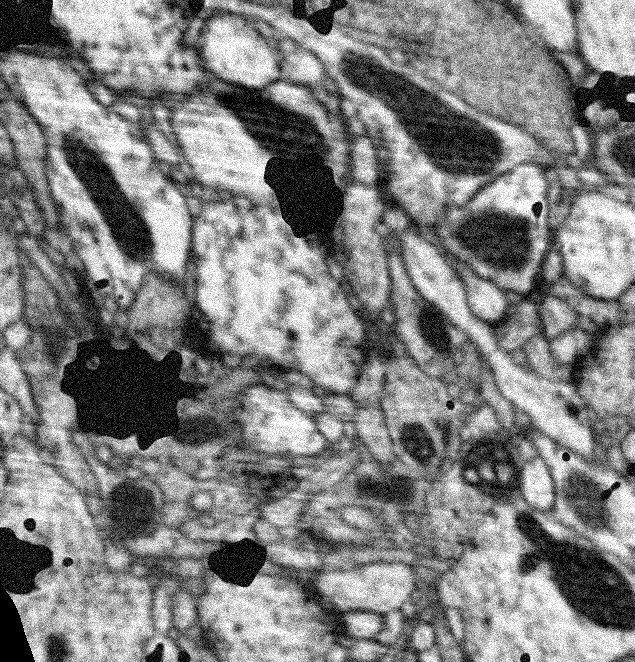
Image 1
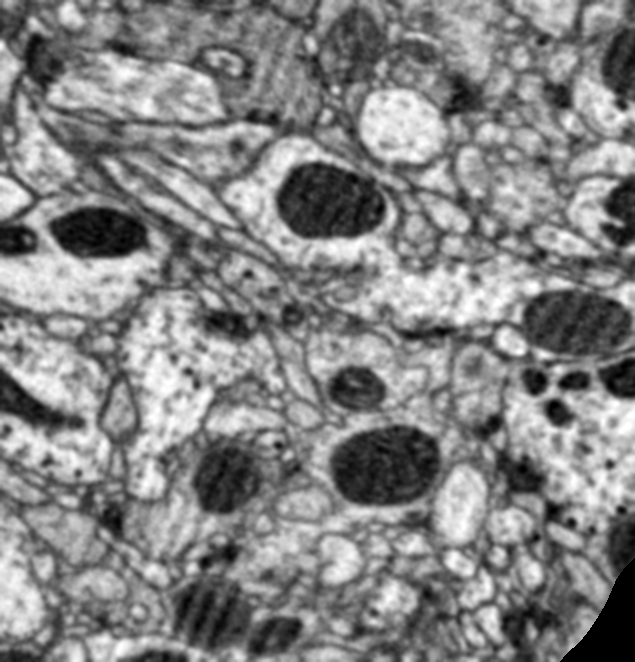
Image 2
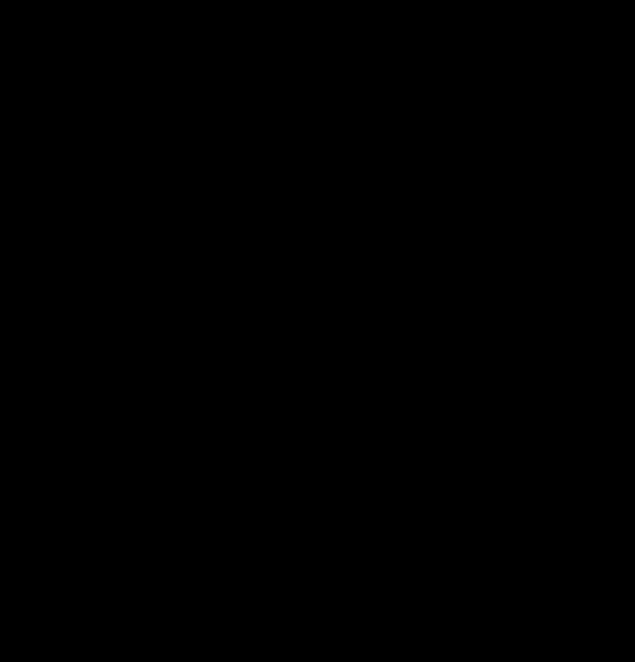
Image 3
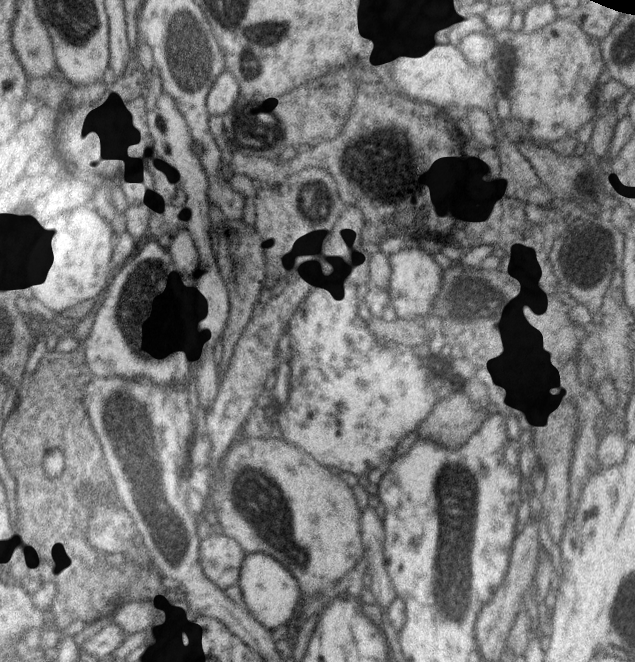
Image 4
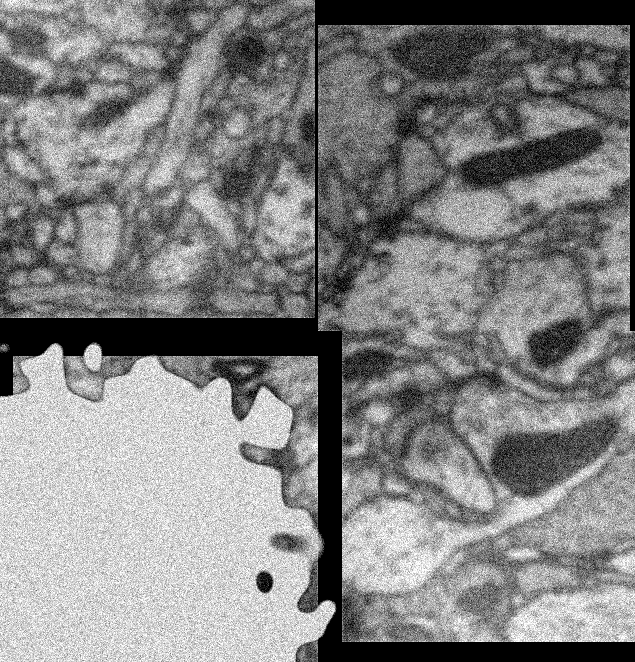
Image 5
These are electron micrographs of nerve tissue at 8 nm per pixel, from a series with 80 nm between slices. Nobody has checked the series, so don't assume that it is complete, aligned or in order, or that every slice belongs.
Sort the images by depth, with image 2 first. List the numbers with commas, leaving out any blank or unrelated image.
2, 4, 1, 5

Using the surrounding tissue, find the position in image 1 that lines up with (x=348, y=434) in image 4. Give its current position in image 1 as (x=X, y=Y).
(x=239, y=242)

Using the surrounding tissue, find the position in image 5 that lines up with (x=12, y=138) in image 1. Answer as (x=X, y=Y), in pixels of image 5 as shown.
(x=623, y=92)

